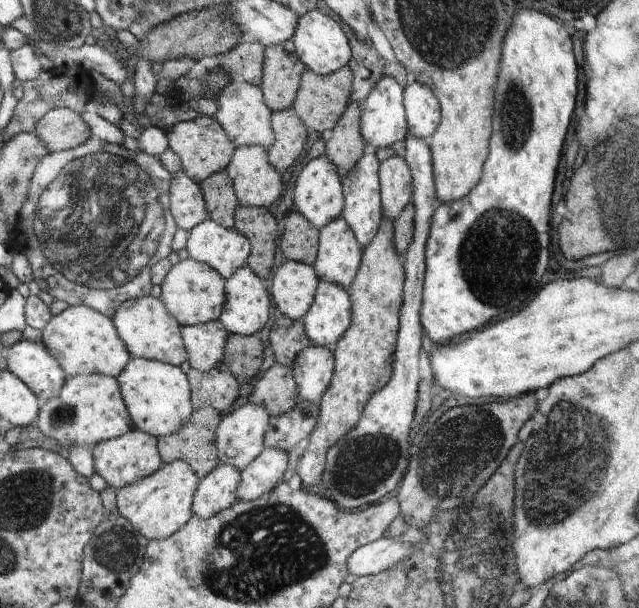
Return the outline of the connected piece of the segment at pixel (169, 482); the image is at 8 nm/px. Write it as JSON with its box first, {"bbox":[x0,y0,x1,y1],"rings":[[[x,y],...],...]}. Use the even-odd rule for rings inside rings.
{"bbox":[115,461,199,540],"rings":[[[185,461],[163,463],[152,475],[115,490],[117,514],[125,517],[147,540],[168,539],[193,516],[193,495],[199,483],[199,477]]]}

